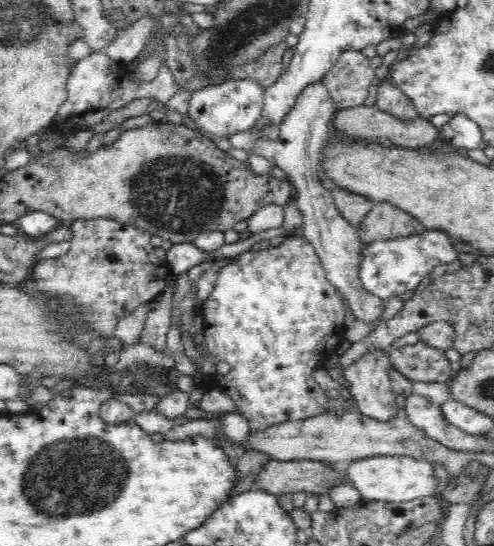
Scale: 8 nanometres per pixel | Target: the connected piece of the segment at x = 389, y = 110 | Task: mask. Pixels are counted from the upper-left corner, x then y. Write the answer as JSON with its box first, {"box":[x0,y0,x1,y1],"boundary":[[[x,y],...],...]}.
{"box":[376,80,419,120],"boundary":[[[384,80],[378,83],[376,103],[378,109],[400,120],[414,120],[419,116],[412,101],[391,81]]]}

